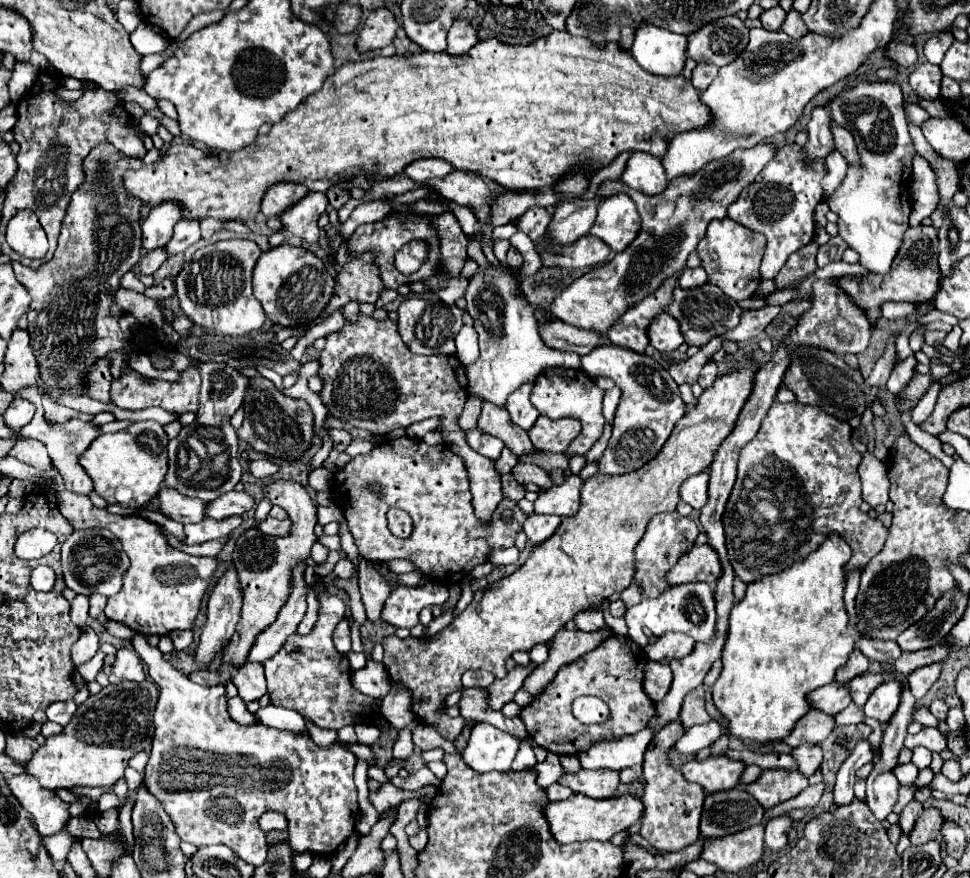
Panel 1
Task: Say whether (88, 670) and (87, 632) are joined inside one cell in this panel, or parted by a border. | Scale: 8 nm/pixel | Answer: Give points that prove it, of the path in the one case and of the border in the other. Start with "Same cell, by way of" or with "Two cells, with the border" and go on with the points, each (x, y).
Two cells, with the border (77, 667), (80, 666), (80, 664), (83, 664), (84, 662), (90, 660), (90, 658), (93, 658), (95, 656), (95, 653), (100, 652)

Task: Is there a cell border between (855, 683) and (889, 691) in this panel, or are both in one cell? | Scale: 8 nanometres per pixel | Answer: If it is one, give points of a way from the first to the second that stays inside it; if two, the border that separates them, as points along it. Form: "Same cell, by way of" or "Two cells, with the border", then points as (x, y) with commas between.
Two cells, with the border (863, 709), (872, 692), (878, 686), (887, 682), (888, 678)

